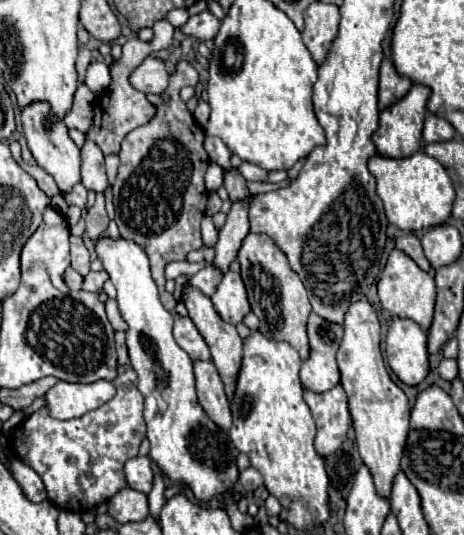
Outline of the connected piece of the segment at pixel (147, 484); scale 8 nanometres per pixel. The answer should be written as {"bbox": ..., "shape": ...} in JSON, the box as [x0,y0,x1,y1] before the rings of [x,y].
{"bbox":[124,456,152,494],"shape":[[[136,456],[130,458],[124,466],[126,482],[130,488],[148,494],[152,490],[152,464],[148,456]]]}

